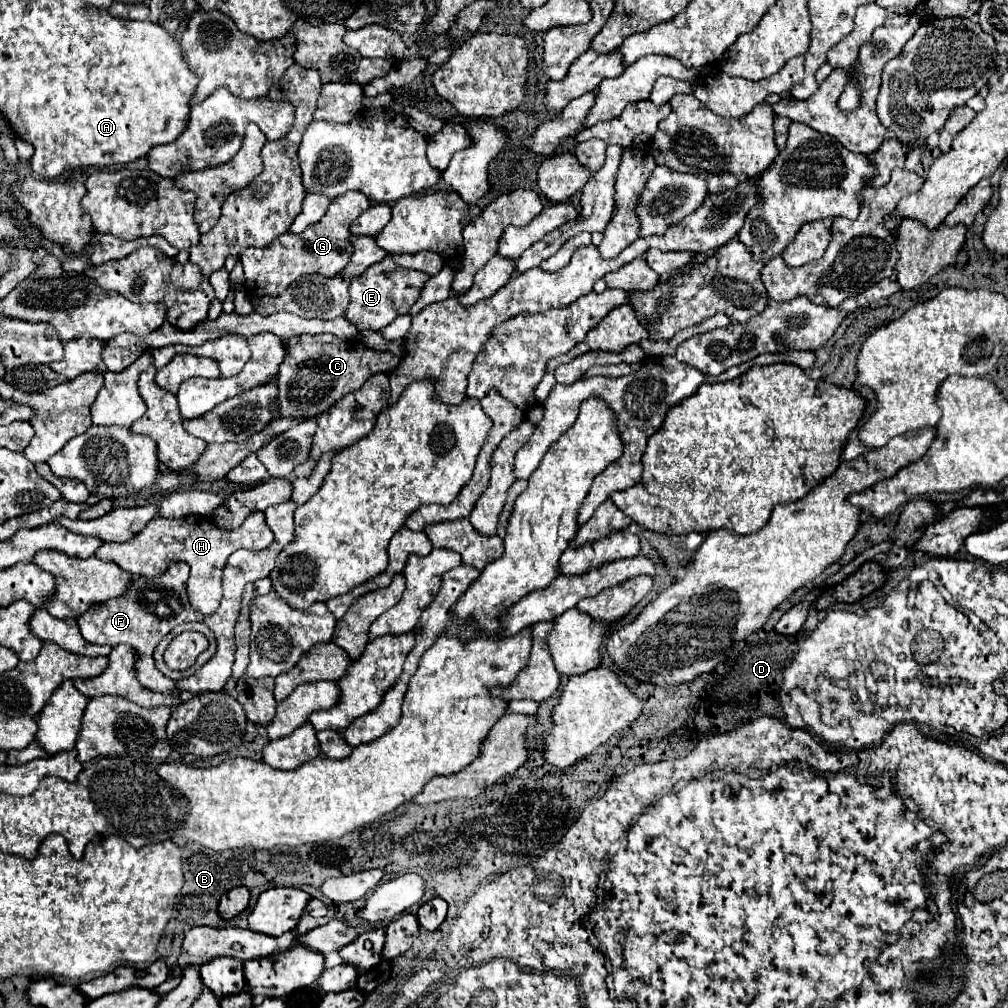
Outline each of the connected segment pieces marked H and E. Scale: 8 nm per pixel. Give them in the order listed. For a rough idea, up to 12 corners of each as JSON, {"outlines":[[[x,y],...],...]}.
{"outlines":[[[264,513],[220,531],[210,517],[154,517],[130,543],[94,555],[156,579],[186,561],[188,599],[212,615],[222,567],[272,543]],[[394,259],[350,281],[346,319],[378,331],[410,311],[430,275]]]}

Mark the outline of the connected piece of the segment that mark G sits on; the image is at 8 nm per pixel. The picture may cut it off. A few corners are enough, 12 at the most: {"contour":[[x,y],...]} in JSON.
{"contour":[[350,191],[302,233],[246,249],[248,295],[280,295],[304,273],[338,275],[348,227],[370,201]]}

